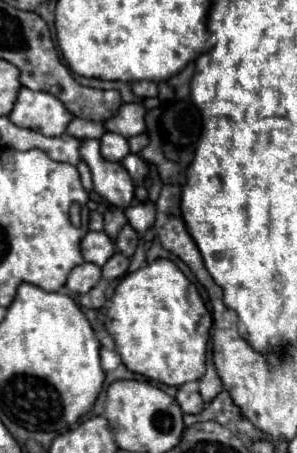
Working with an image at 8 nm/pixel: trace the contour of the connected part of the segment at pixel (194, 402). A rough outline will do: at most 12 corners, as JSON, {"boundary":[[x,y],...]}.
{"boundary":[[177,388],[177,402],[185,414],[197,414],[205,406],[199,392]]}

